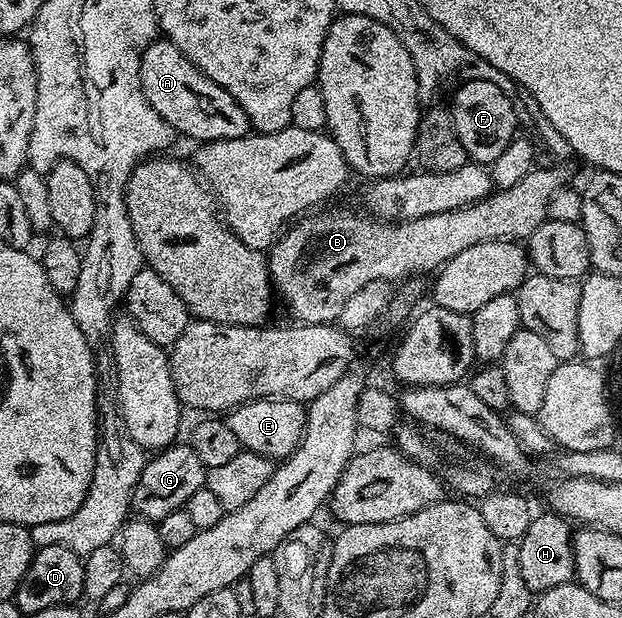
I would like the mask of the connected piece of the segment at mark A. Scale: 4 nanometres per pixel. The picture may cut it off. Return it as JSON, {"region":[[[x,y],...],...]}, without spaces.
{"region":[[[159,39],[146,48],[140,59],[140,87],[160,119],[172,123],[176,132],[183,138],[191,137],[194,143],[240,139],[251,132],[244,107],[224,87],[212,83],[171,41]]]}

